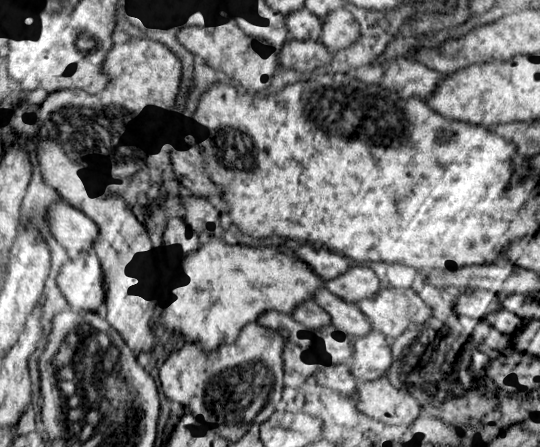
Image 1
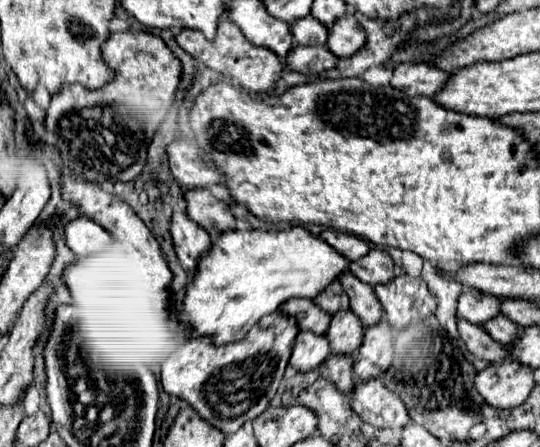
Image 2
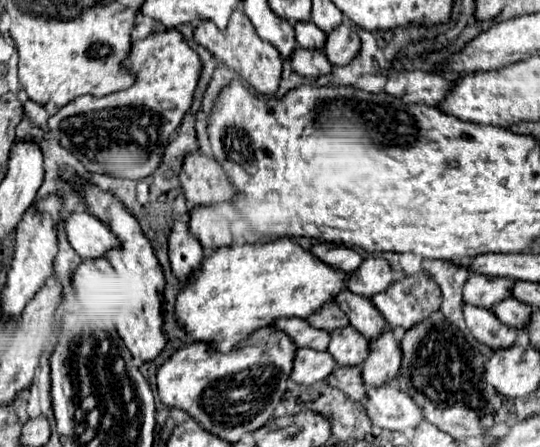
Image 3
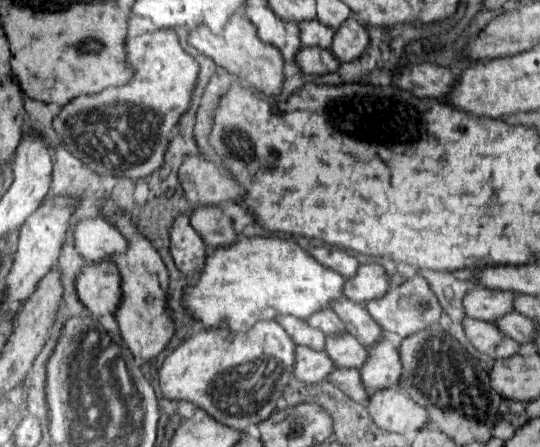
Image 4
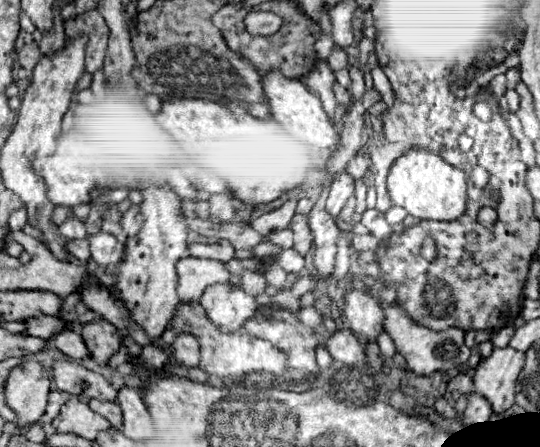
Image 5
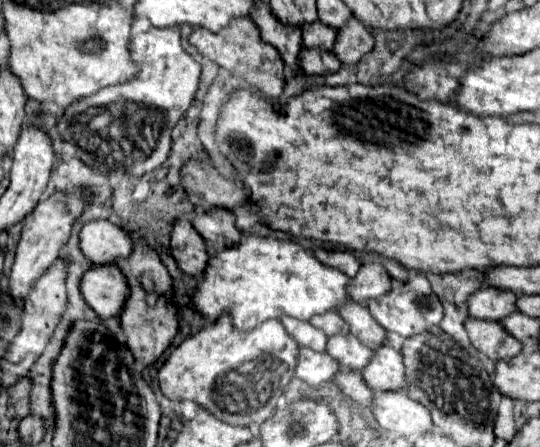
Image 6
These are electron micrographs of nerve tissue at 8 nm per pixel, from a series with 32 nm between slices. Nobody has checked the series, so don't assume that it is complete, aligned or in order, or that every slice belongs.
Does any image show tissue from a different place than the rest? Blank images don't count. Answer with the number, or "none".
5

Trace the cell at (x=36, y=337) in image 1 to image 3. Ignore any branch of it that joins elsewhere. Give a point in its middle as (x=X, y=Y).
(x=17, y=368)

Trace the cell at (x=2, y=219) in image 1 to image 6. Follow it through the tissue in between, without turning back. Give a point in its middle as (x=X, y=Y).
(x=34, y=157)

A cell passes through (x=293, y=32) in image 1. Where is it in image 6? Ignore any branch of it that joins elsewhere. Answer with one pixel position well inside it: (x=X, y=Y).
(x=314, y=33)

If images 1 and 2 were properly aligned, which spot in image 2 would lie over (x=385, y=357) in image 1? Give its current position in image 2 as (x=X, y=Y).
(x=384, y=352)

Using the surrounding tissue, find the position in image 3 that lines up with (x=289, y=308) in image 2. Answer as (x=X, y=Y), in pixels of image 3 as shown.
(x=277, y=327)

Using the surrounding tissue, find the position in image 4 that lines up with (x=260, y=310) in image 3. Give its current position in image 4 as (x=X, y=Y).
(x=259, y=304)

